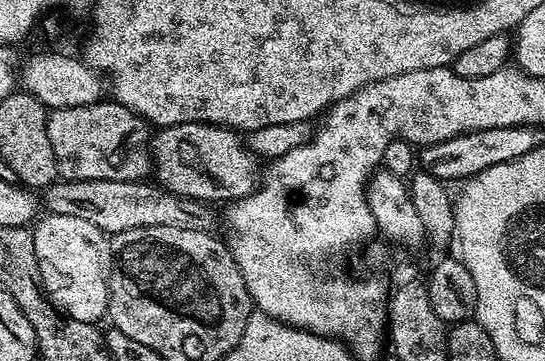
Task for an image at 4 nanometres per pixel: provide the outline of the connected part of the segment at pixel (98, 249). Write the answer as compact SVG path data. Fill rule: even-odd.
M72 214L43 215L33 225L32 231L36 262L50 303L64 316L98 324L101 316L103 319L110 311L112 253L107 233L92 226L92 222L87 222L85 218L72 218Z

